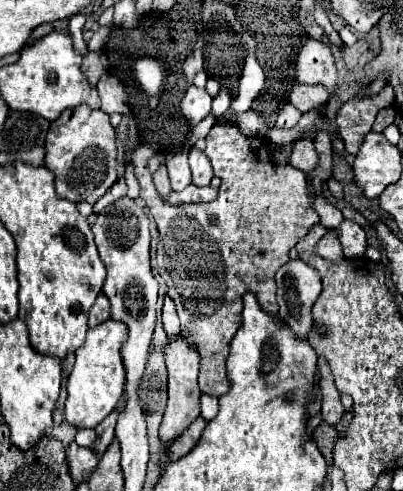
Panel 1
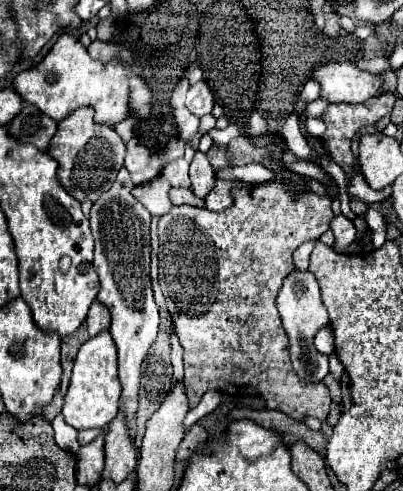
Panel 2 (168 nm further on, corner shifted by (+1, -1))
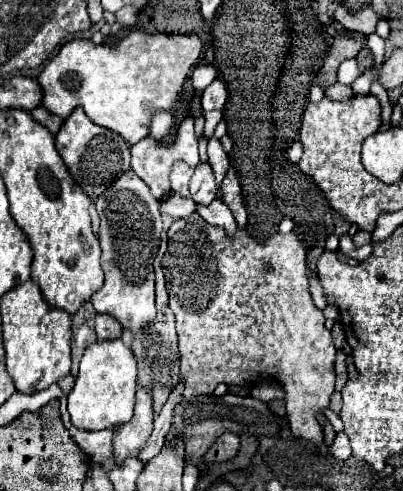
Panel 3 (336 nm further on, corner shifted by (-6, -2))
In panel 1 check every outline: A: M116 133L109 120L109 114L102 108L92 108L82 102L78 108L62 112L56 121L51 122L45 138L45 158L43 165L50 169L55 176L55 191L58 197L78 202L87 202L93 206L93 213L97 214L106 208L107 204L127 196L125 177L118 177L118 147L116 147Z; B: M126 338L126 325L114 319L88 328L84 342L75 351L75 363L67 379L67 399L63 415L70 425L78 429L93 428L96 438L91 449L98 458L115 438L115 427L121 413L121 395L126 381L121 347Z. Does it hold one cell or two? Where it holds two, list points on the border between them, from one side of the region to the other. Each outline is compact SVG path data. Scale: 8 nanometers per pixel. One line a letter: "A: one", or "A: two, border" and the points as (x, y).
A: two, border (118, 179), (106, 192), (93, 206)
B: two, border (119, 407), (114, 408), (93, 428)

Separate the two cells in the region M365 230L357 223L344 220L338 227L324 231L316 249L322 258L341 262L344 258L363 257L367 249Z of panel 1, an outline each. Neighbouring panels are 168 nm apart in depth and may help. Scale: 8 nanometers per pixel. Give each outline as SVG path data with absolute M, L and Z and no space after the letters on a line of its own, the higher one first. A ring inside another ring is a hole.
M344 220L331 229L342 245L345 258L363 257L367 249L365 230L357 223Z
M332 230L324 231L323 237L316 245L318 254L322 258L333 262L341 262L344 260L342 245Z

